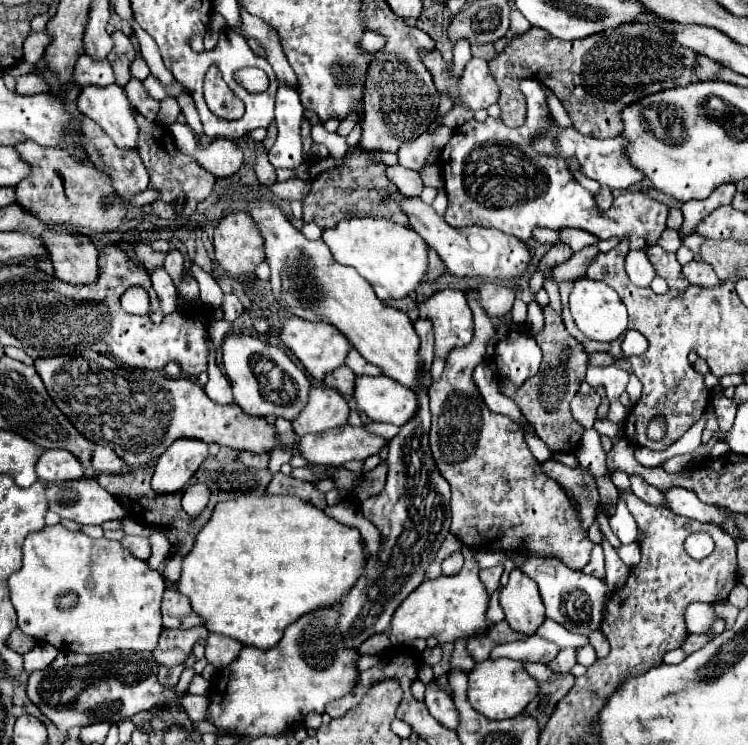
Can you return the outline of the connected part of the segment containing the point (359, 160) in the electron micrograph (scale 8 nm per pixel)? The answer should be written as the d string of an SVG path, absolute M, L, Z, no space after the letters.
M360 145L348 147L340 165L326 169L318 173L314 179L310 179L312 189L304 199L302 221L314 221L318 227L328 229L342 219L372 217L372 219L390 219L394 223L410 227L408 215L402 211L402 205L400 205L404 195L386 177L388 165L374 159L374 153L376 151L366 151Z

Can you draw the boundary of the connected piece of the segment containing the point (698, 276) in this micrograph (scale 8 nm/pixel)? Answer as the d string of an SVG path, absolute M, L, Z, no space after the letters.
M690 261L682 267L686 279L694 285L702 285L702 287L714 287L720 283L720 279L716 277L714 269L710 263L704 263L704 261Z

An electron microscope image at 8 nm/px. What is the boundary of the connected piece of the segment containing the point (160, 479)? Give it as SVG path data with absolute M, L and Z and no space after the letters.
M176 439L158 459L152 477L154 493L176 493L208 457L208 445L200 439Z

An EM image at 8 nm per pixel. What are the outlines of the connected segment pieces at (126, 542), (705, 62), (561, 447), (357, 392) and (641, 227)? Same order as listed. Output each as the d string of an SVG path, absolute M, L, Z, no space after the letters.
M126 535L122 541L122 547L126 547L134 557L138 559L148 559L150 557L150 543L146 537L136 537L136 535Z
M698 57L698 65L694 69L694 75L698 81L712 81L716 77L716 71L724 69L724 65L712 61L710 57Z
M544 307L544 331L536 335L536 343L544 353L544 361L540 365L538 375L530 377L522 389L514 389L508 381L500 383L500 391L510 397L528 419L528 423L536 429L536 435L548 445L550 451L556 453L574 453L580 445L580 437L584 427L574 421L570 415L570 401L578 393L582 377L586 375L588 355L582 345L566 331L562 319L552 311L552 307Z
M358 375L354 379L354 401L368 419L398 427L414 415L414 409L418 409L412 389L386 375Z
M524 79L520 81L520 91L528 109L524 125L512 129L504 125L500 117L486 117L482 123L468 121L454 131L448 145L440 151L438 167L448 195L448 207L442 219L452 227L494 227L522 241L528 241L536 227L578 227L590 231L598 239L628 239L632 251L654 245L666 229L668 207L640 191L624 191L614 199L612 207L602 213L592 193L574 179L564 161L542 157L530 149L530 133L542 125L542 117L548 117L550 111L546 107L542 83Z

